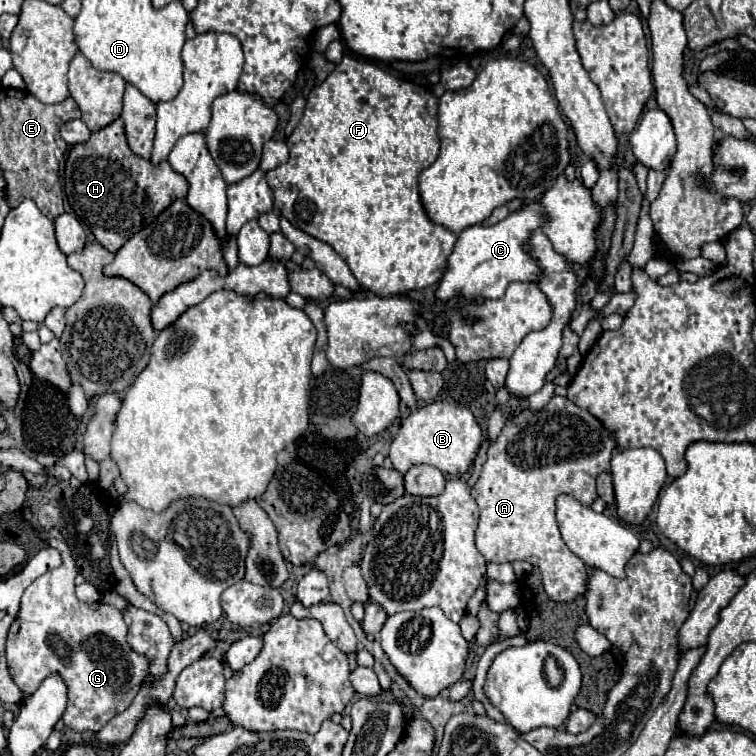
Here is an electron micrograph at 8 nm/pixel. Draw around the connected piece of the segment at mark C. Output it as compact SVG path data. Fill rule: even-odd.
M565 176L545 192L543 200L525 206L519 212L509 214L503 222L493 226L471 226L459 234L459 240L449 256L447 272L439 284L437 298L443 302L449 300L455 292L465 298L501 298L507 284L513 280L519 282L537 282L539 270L537 264L521 250L521 244L529 238L535 228L543 228L553 242L553 248L563 254L573 264L585 264L595 254L595 226L599 222L599 212L591 200L591 190L581 182L567 182Z

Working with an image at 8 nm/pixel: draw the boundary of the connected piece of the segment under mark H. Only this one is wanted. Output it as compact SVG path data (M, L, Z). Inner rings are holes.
M117 118L109 126L97 130L91 134L91 138L83 144L75 144L67 156L65 164L65 174L63 174L63 186L67 200L71 208L75 210L77 218L89 226L93 236L97 238L99 244L103 244L107 250L117 252L133 234L137 234L145 224L153 222L159 212L163 212L173 200L185 198L189 190L189 182L171 170L167 162L153 164L151 160L139 158L137 154L131 152L127 140L125 140L125 130L123 130L123 120Z

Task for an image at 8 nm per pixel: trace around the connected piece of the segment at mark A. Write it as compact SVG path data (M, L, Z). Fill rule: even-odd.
M557 396L539 412L523 410L515 418L507 420L499 434L499 440L489 446L487 462L483 464L481 476L471 490L471 496L475 498L481 512L475 532L477 550L485 556L487 562L527 560L529 564L535 564L541 570L545 592L557 602L571 602L577 594L583 594L587 566L567 548L567 544L559 536L559 528L555 522L555 498L559 494L571 494L581 504L591 506L591 502L597 498L595 476L609 470L613 452L615 442L611 440L603 424L593 418L585 408L575 406L567 398Z

